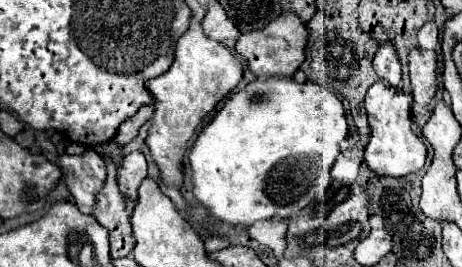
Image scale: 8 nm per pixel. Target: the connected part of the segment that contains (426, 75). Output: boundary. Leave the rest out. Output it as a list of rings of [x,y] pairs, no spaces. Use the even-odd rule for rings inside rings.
[[[416,48],[408,56],[414,102],[428,106],[438,92],[438,58],[434,50]]]

